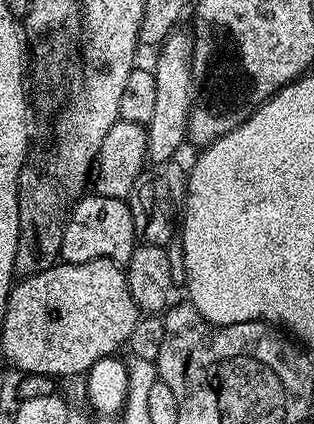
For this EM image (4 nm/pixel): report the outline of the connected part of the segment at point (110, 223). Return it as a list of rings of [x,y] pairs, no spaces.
[[[89,192],[76,206],[71,206],[64,223],[64,234],[60,244],[61,262],[69,265],[90,263],[91,261],[114,261],[126,263],[138,244],[138,234],[134,227],[132,208],[127,200],[119,201]]]

